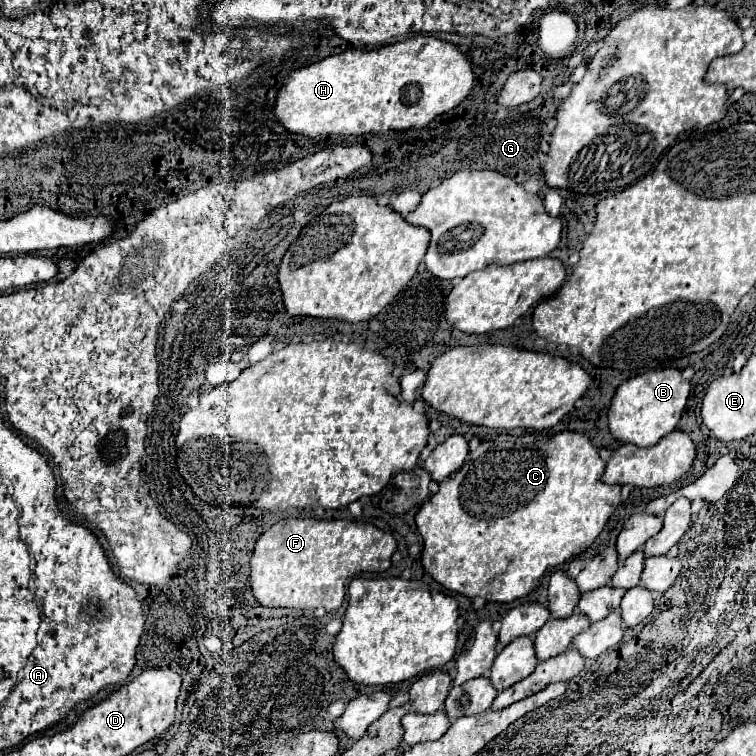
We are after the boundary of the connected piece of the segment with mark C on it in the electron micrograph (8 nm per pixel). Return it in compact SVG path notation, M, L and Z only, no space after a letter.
M560 431L558 435L552 435L552 437L542 437L540 433L526 433L522 437L498 435L492 441L484 441L476 451L472 451L466 457L464 467L460 467L456 473L452 473L450 477L446 477L440 483L440 491L436 495L432 495L416 515L416 525L420 527L420 535L424 539L424 551L422 551L424 569L432 575L434 581L444 585L446 589L456 591L456 593L466 595L466 597L484 597L488 601L510 603L514 599L520 599L520 597L528 595L530 591L534 591L540 585L540 579L542 579L542 575L546 573L548 567L562 565L562 563L574 559L576 555L580 555L586 547L590 547L596 541L596 537L604 531L604 527L606 527L608 519L612 517L612 513L618 509L622 487L620 485L606 485L602 481L604 469L606 469L606 463L600 457L598 447L584 433Z

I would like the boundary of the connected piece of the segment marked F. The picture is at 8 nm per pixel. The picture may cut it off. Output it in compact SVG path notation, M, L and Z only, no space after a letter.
M304 517L304 519L282 519L278 523L274 523L268 531L264 531L260 535L260 539L256 541L256 547L254 547L254 553L252 553L252 559L250 559L250 579L252 579L252 593L254 597L260 601L260 605L264 607L294 607L294 609L318 609L318 607L324 607L326 611L336 611L342 603L344 603L344 589L346 589L346 583L360 575L360 573L382 573L390 567L392 563L392 555L396 551L396 539L388 533L384 533L382 529L378 529L376 525L372 523L366 523L366 521L348 521L348 519L342 519L342 521L324 521L324 519L314 519L314 517Z

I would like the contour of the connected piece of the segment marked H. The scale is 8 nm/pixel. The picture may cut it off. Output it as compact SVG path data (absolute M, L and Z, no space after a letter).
M420 35L376 49L346 49L338 55L326 57L290 73L276 99L276 117L288 131L306 137L420 129L426 127L434 117L460 105L474 89L474 81L476 75L472 59L462 53L458 45L432 35Z

